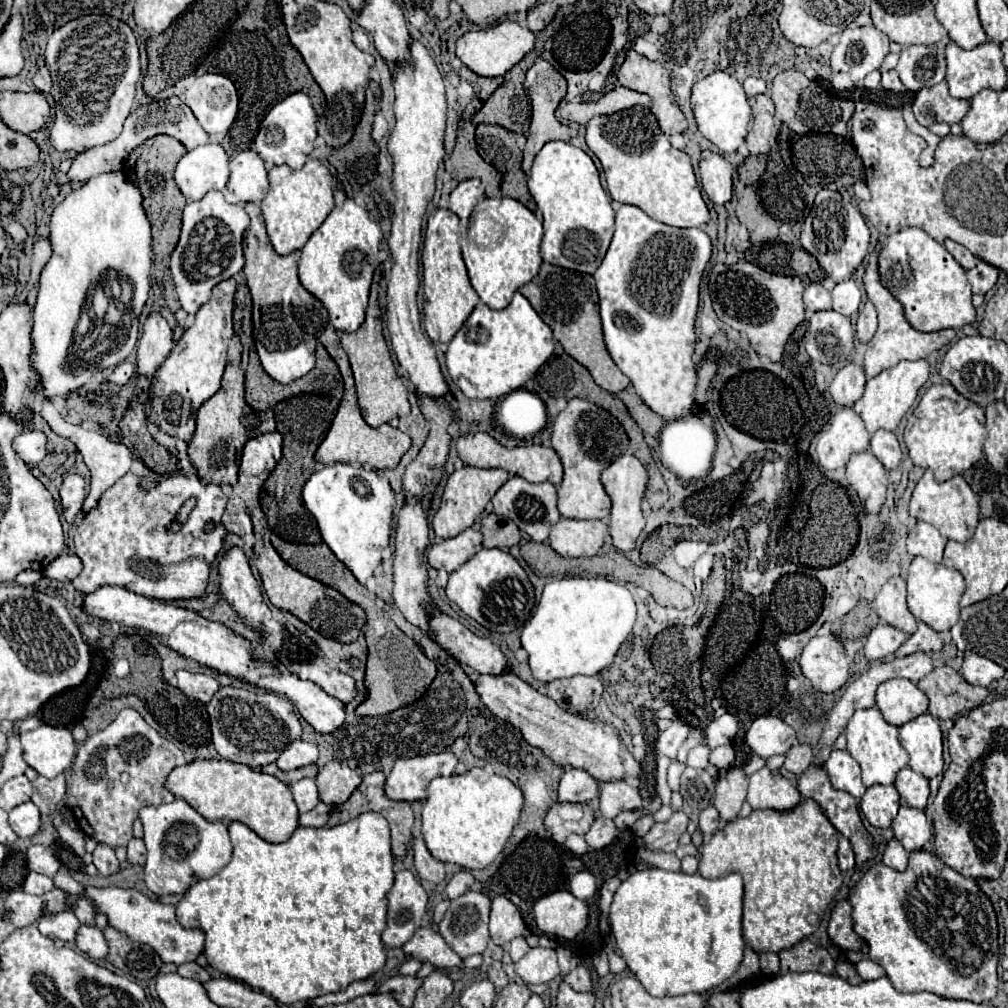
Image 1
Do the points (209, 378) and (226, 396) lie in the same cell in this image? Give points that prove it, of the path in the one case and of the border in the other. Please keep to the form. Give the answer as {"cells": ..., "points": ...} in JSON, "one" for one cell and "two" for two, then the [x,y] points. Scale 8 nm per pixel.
{"cells":"two","points":[[188,444],[195,434],[197,411],[205,401],[213,397],[221,388],[222,376],[228,361],[228,344],[234,334]]}

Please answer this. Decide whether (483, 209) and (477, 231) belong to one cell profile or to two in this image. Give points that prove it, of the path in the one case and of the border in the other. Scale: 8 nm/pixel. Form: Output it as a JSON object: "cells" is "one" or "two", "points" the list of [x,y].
{"cells":"one","points":[[480,220]]}

